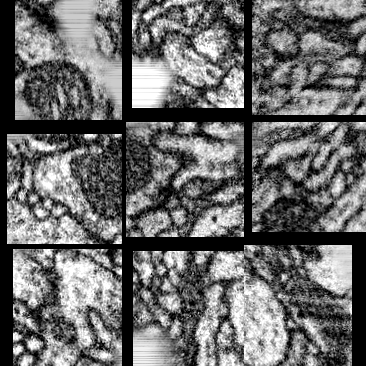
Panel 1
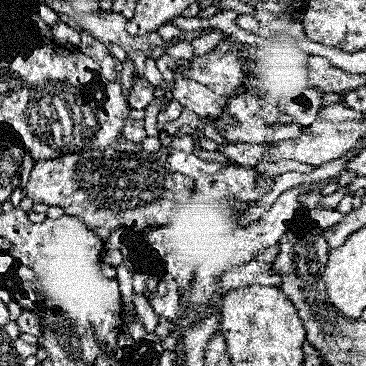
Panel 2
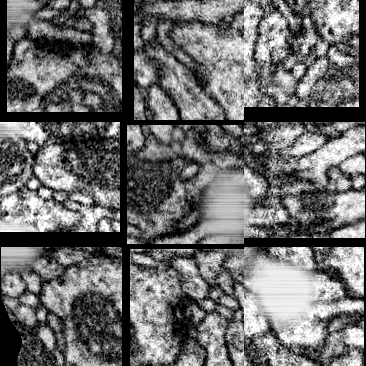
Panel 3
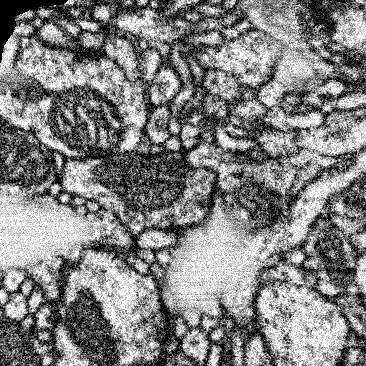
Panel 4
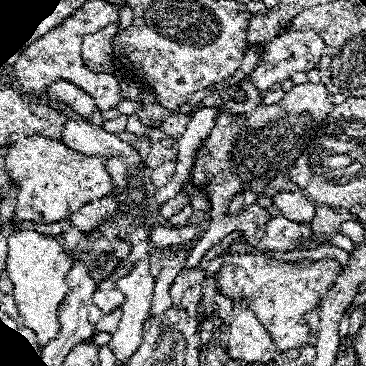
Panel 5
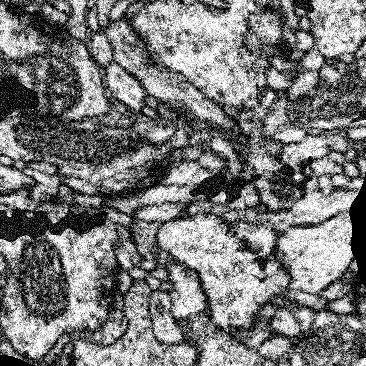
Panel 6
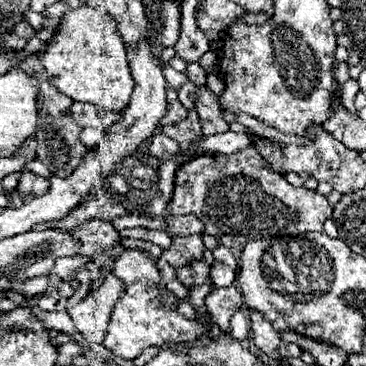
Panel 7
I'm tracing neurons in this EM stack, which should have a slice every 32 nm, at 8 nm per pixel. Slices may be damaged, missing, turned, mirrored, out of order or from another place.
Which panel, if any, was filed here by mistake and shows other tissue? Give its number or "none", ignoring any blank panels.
none

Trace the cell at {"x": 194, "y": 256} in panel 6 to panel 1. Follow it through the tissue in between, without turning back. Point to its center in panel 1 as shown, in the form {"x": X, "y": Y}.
{"x": 248, "y": 320}

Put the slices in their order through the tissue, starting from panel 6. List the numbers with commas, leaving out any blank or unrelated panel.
6, 3, 5, 7, 4, 2, 1

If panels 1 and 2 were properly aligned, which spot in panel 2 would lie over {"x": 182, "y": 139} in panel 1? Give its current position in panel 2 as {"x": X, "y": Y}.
{"x": 197, "y": 159}

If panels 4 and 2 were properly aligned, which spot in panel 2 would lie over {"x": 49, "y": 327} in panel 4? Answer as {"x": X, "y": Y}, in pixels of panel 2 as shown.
{"x": 32, "y": 329}

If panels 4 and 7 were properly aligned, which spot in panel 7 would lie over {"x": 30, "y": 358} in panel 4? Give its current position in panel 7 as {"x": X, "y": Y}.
{"x": 353, "y": 31}

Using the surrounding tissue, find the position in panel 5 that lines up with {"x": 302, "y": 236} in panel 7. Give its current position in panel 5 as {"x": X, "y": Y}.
{"x": 322, "y": 126}

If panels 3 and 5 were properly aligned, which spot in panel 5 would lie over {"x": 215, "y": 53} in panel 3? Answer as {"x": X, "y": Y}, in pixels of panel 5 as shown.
{"x": 302, "y": 281}

